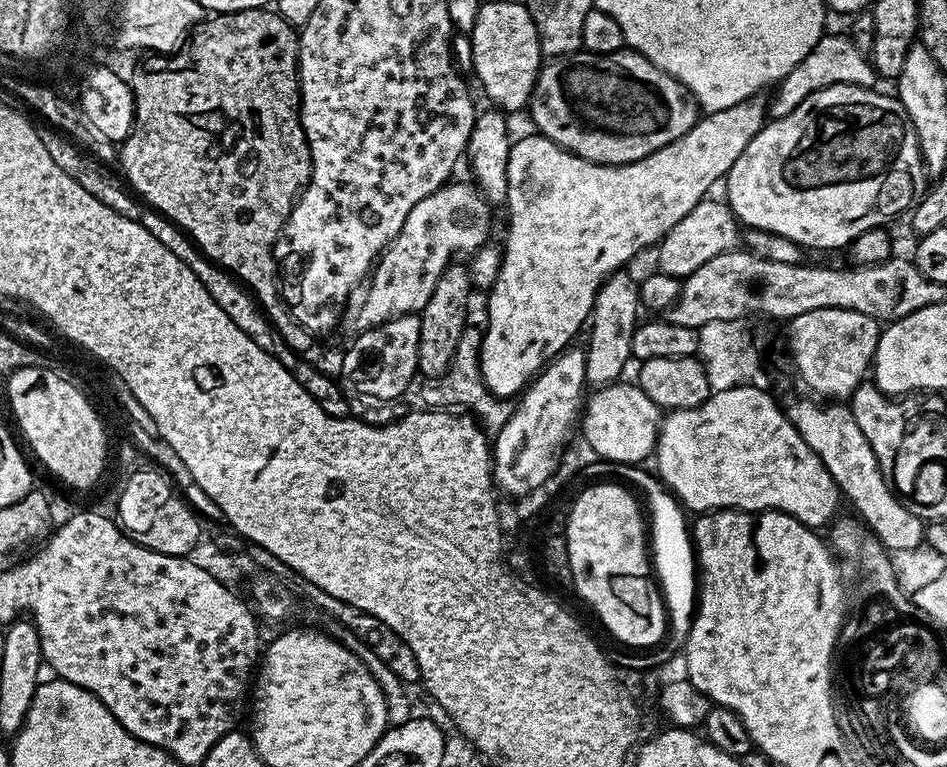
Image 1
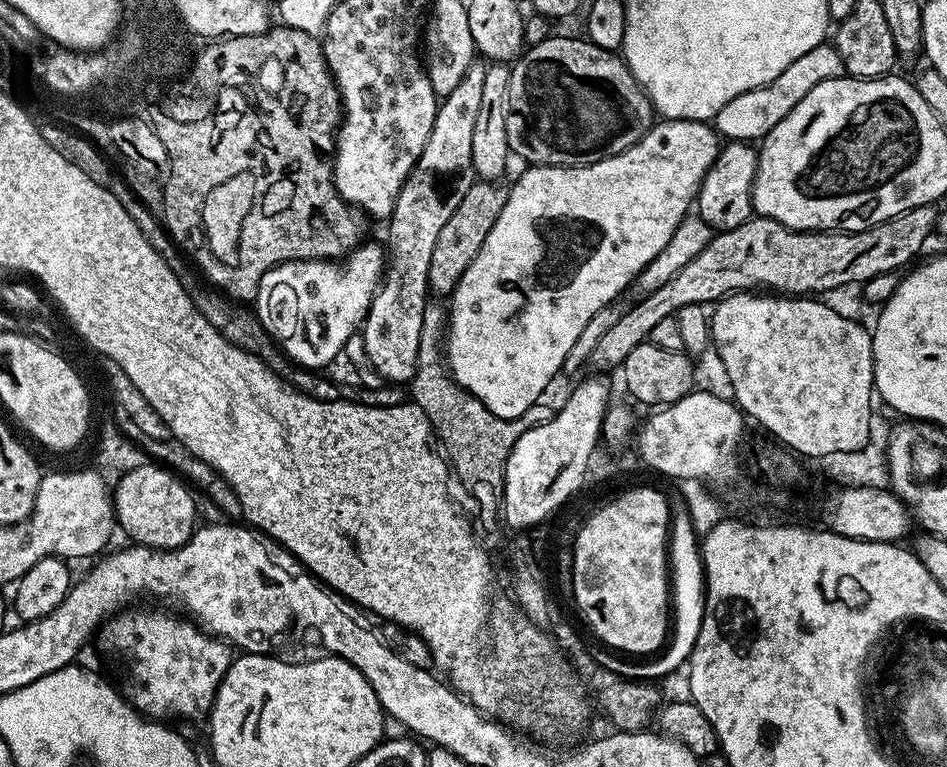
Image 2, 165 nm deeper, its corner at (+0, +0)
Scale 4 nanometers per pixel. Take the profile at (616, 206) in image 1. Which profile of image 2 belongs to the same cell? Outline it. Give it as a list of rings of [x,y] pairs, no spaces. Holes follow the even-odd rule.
[[[661,119],[659,122],[653,123],[653,126],[647,134],[638,142],[634,142],[634,146],[630,146],[626,150],[622,150],[622,154],[614,154],[602,158],[593,164],[582,164],[579,166],[557,166],[555,164],[534,164],[525,167],[525,172],[513,182],[512,188],[507,191],[508,198],[506,206],[502,208],[502,214],[498,214],[498,222],[494,222],[494,230],[490,230],[490,234],[486,234],[486,242],[482,242],[482,250],[478,250],[478,254],[474,258],[474,262],[470,262],[470,266],[466,266],[466,274],[462,274],[462,278],[458,282],[458,286],[452,292],[450,297],[450,311],[447,313],[447,333],[446,333],[446,363],[451,371],[451,376],[457,381],[469,394],[473,395],[475,399],[480,400],[486,407],[489,408],[493,414],[498,418],[506,420],[514,420],[523,417],[525,414],[533,411],[533,404],[539,401],[544,395],[543,392],[547,390],[548,383],[555,378],[556,375],[561,375],[564,363],[566,362],[566,354],[570,354],[570,346],[574,346],[574,342],[578,342],[578,334],[582,334],[582,330],[586,326],[586,322],[590,322],[590,318],[594,318],[594,314],[598,314],[598,310],[609,307],[616,299],[629,288],[633,281],[636,280],[640,272],[648,263],[653,262],[654,258],[661,254],[663,247],[666,246],[670,240],[674,230],[677,230],[680,223],[683,222],[684,217],[689,215],[690,209],[693,207],[696,195],[700,192],[700,183],[706,178],[706,174],[710,170],[710,166],[714,166],[714,162],[718,158],[720,149],[722,147],[721,137],[718,135],[715,127],[711,123],[703,120],[665,120]]]

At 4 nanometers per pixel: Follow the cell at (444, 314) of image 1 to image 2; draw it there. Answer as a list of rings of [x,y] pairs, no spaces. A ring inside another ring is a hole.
[[[477,179],[470,186],[470,190],[466,190],[466,198],[458,202],[458,210],[450,214],[450,222],[446,222],[446,226],[442,226],[438,233],[438,242],[434,242],[434,255],[430,258],[428,275],[428,287],[437,297],[451,297],[462,274],[466,274],[466,266],[470,266],[478,250],[482,250],[486,234],[494,230],[494,222],[498,222],[498,214],[502,214],[502,208],[506,206],[508,198],[507,191],[499,186],[499,183],[490,180]]]

